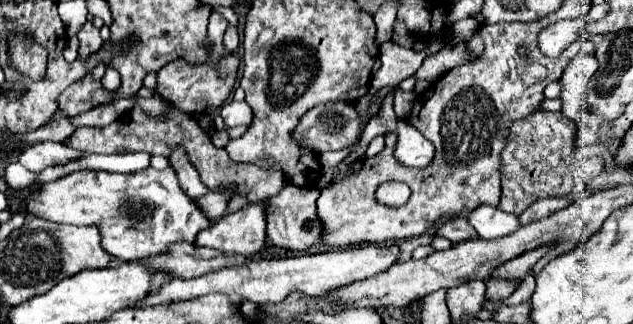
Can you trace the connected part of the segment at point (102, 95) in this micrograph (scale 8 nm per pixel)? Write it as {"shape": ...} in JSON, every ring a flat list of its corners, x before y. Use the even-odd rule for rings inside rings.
{"shape":[[86,74,82,80,70,84,58,98,60,110,64,110,66,116,76,116,82,114,98,104,110,102,112,96,108,96,108,92,102,88,100,82,92,80,90,74]]}

